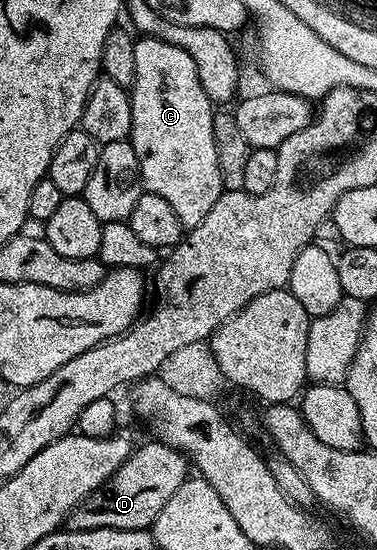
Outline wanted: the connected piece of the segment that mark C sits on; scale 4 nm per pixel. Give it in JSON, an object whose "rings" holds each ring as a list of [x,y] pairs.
{"rings":[[[143,36],[135,40],[136,75],[133,85],[129,86],[130,106],[132,107],[132,127],[130,146],[136,151],[140,163],[143,190],[152,195],[160,195],[182,224],[183,230],[195,229],[212,211],[216,199],[222,194],[220,163],[216,163],[216,143],[212,135],[212,119],[216,109],[204,87],[200,75],[196,75],[196,63],[186,51],[155,37]]]}

